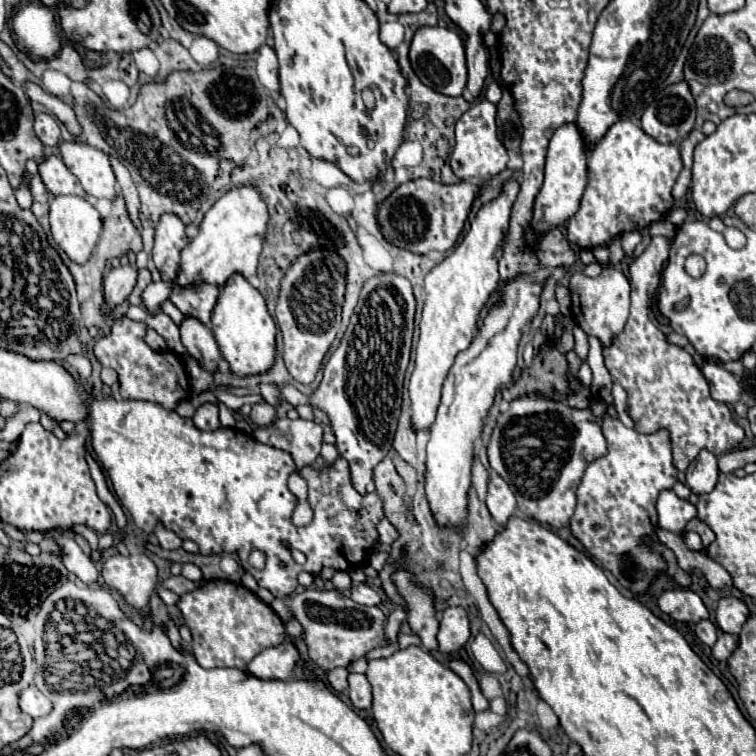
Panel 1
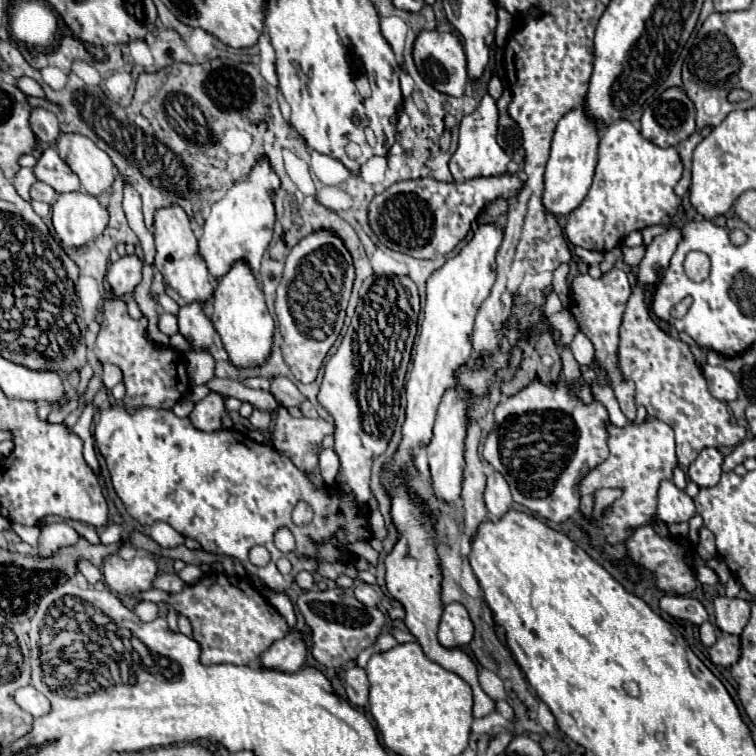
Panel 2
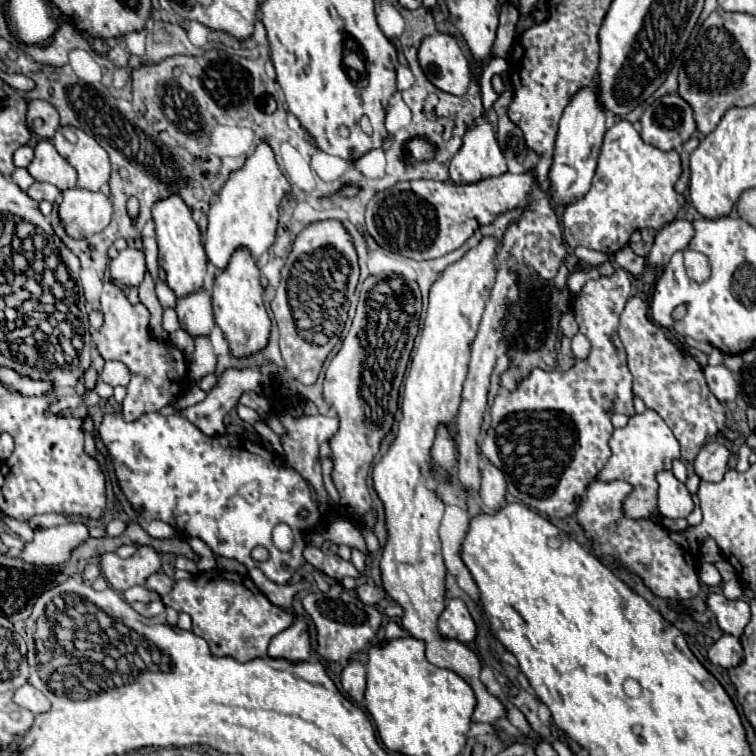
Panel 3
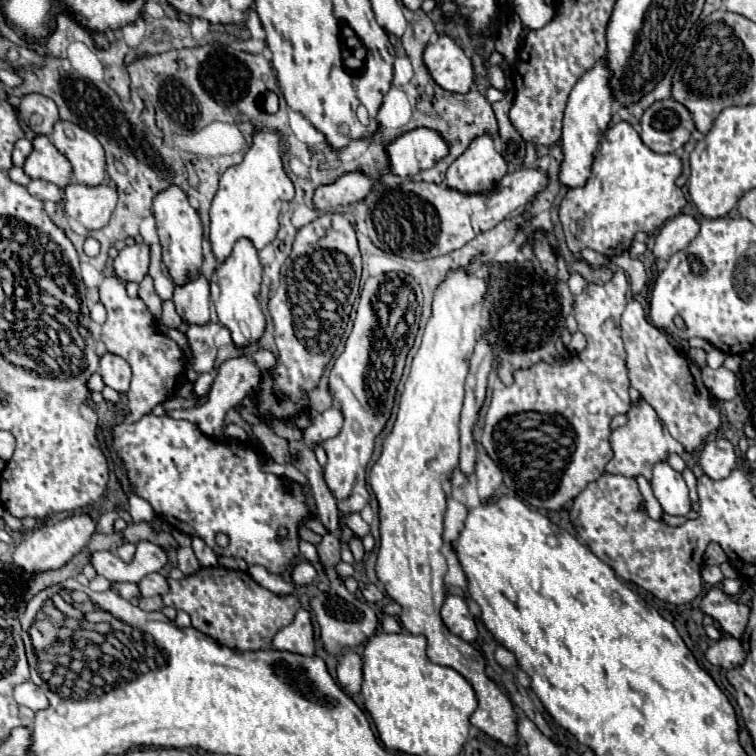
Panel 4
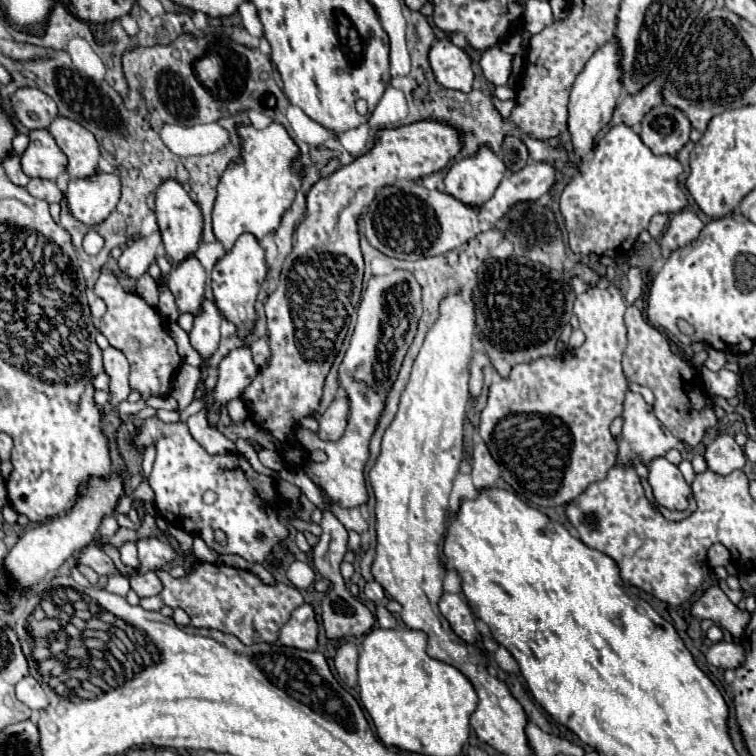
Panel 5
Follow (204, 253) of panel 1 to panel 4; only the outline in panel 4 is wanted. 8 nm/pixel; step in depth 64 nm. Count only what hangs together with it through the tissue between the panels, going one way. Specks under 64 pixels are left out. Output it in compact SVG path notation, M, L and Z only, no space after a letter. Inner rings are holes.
M256 132L242 164L224 172L210 206L210 246L218 264L230 256L232 246L240 238L248 238L256 250L262 250L276 238L282 204L294 198L294 184L282 168L280 142L282 136L278 132Z

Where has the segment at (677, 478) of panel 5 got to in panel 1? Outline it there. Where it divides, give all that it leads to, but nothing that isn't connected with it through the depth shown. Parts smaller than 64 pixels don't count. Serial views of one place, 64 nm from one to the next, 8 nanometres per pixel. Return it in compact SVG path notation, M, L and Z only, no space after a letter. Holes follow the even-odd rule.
M664 490L658 498L658 526L662 530L680 534L686 524L696 518L696 506L692 506L688 500L680 500L672 490Z

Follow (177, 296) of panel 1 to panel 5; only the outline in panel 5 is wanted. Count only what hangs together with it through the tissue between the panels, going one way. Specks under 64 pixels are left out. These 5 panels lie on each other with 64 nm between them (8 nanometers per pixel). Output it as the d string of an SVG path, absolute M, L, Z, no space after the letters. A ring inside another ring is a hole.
M166 180L158 190L156 190L156 218L158 218L158 228L162 234L162 244L166 248L166 258L172 264L184 262L188 256L194 256L198 250L198 244L202 240L202 212L200 208L190 200L186 190L182 188L180 182L176 180Z

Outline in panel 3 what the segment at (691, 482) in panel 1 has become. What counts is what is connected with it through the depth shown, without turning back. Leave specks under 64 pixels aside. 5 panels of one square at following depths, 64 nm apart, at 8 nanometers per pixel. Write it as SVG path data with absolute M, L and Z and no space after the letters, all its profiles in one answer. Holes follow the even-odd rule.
M708 442L694 460L694 472L704 482L720 482L726 474L730 450L720 442Z

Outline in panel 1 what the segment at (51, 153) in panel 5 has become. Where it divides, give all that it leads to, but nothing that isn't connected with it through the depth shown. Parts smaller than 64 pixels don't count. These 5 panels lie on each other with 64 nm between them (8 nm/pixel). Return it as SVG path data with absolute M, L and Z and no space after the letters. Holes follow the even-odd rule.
M50 156L46 158L40 166L38 166L40 178L44 182L44 186L48 188L48 192L52 196L60 196L60 194L76 194L82 198L88 198L88 194L80 188L76 176L64 166L64 162L58 156Z

